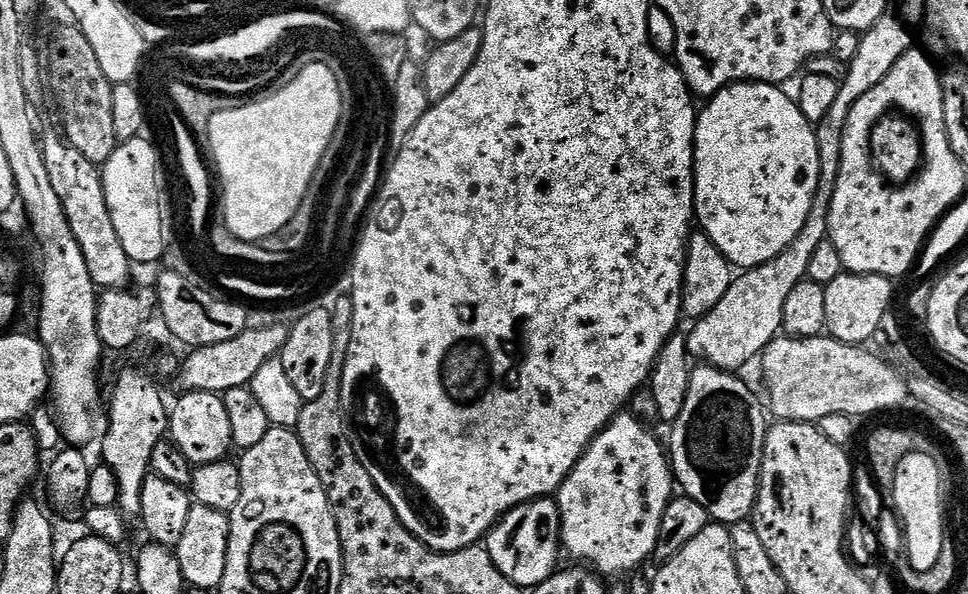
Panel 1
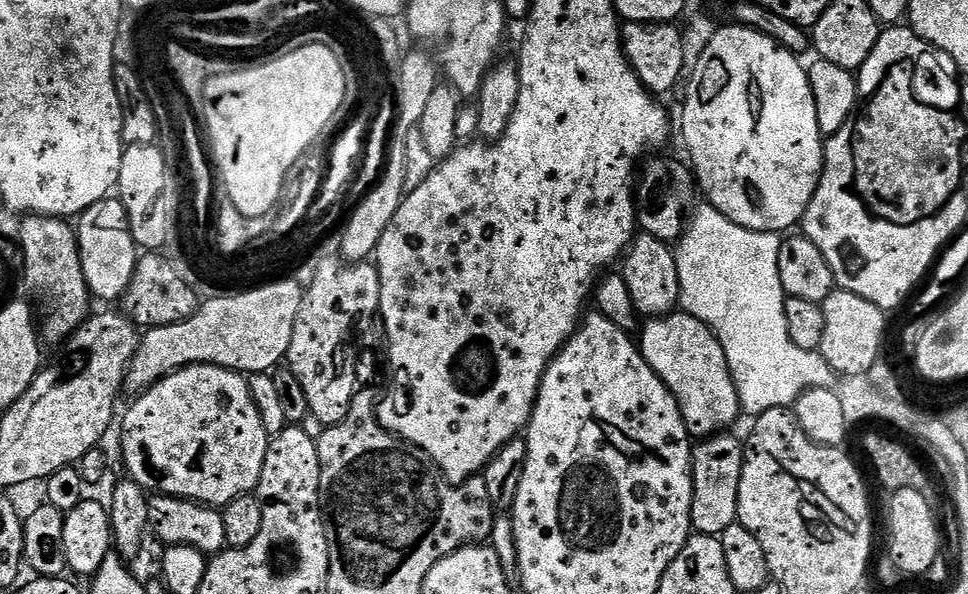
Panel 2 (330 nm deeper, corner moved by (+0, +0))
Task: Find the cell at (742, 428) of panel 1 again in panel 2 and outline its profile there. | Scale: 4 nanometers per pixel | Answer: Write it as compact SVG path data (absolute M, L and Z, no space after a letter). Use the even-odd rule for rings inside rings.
M677 310L669 316L649 319L639 329L638 347L645 362L674 394L689 436L715 436L731 429L731 424L742 416L738 390L718 338L689 312Z

